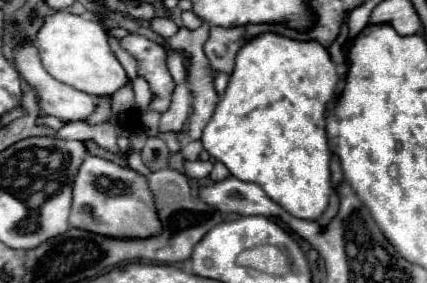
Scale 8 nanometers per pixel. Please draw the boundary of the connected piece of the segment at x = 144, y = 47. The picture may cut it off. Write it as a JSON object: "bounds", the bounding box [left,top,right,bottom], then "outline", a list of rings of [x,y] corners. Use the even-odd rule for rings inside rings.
{"bounds":[121,33,175,113],"outline":[[[137,33],[123,37],[121,47],[127,49],[137,59],[139,75],[143,75],[151,85],[151,91],[155,95],[155,99],[151,101],[151,109],[163,113],[169,107],[171,93],[175,87],[165,67],[165,49],[159,43],[149,41]]]}

